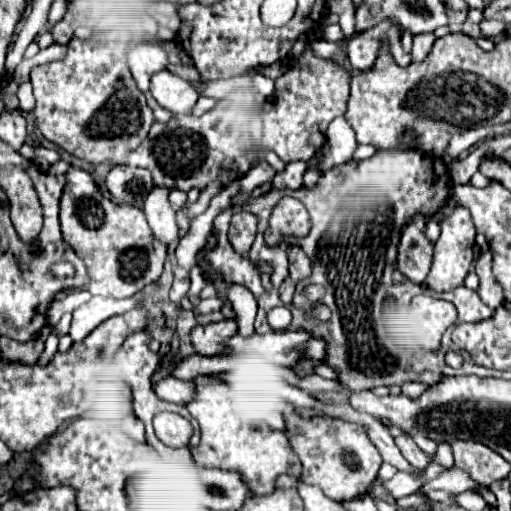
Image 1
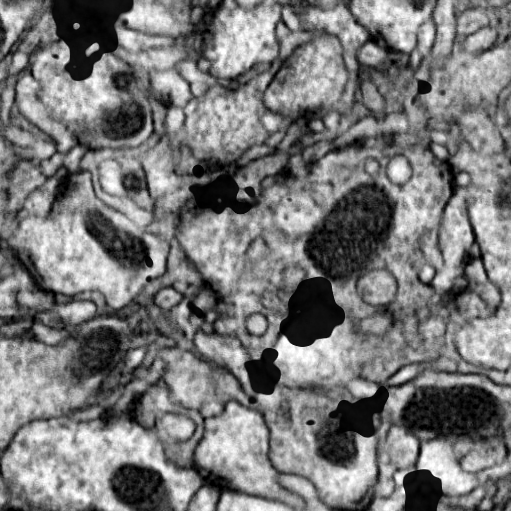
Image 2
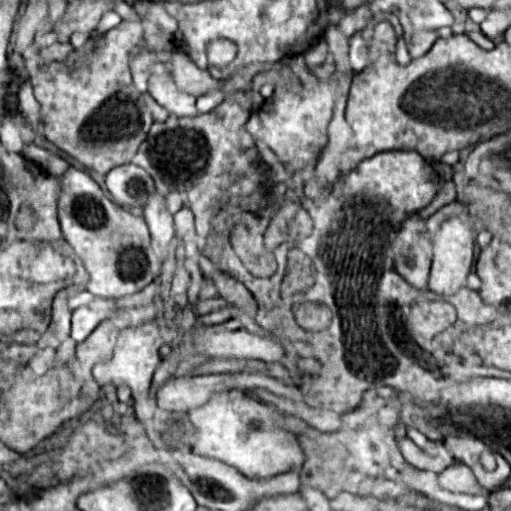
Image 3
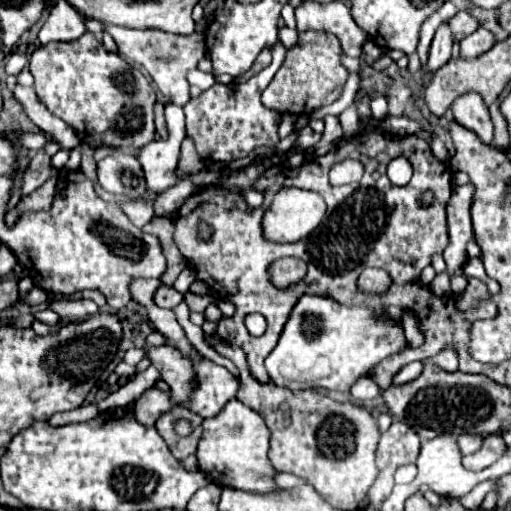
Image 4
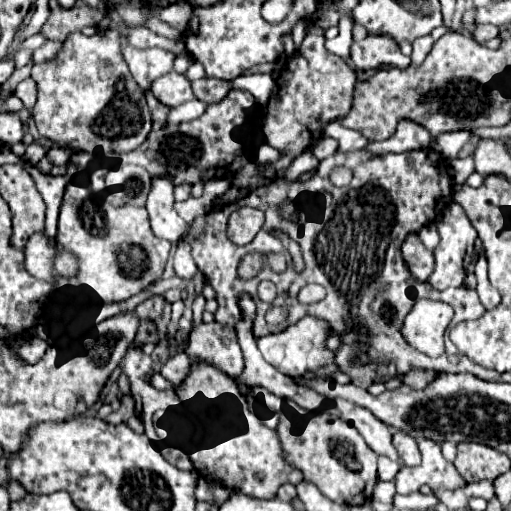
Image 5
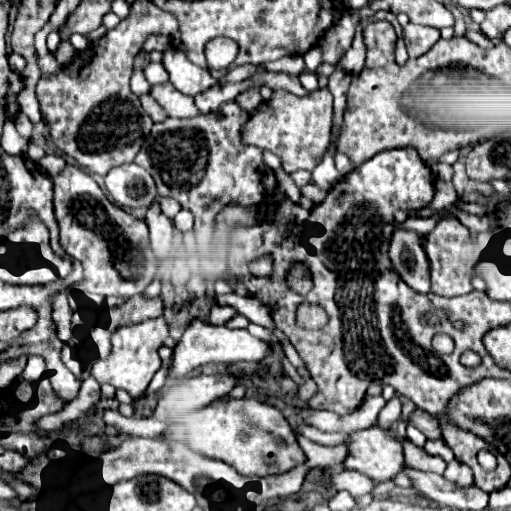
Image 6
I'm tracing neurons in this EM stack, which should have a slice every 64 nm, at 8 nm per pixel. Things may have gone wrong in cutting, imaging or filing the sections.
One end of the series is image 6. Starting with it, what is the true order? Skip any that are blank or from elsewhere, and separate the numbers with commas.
6, 3, 1, 5, 2, 4

